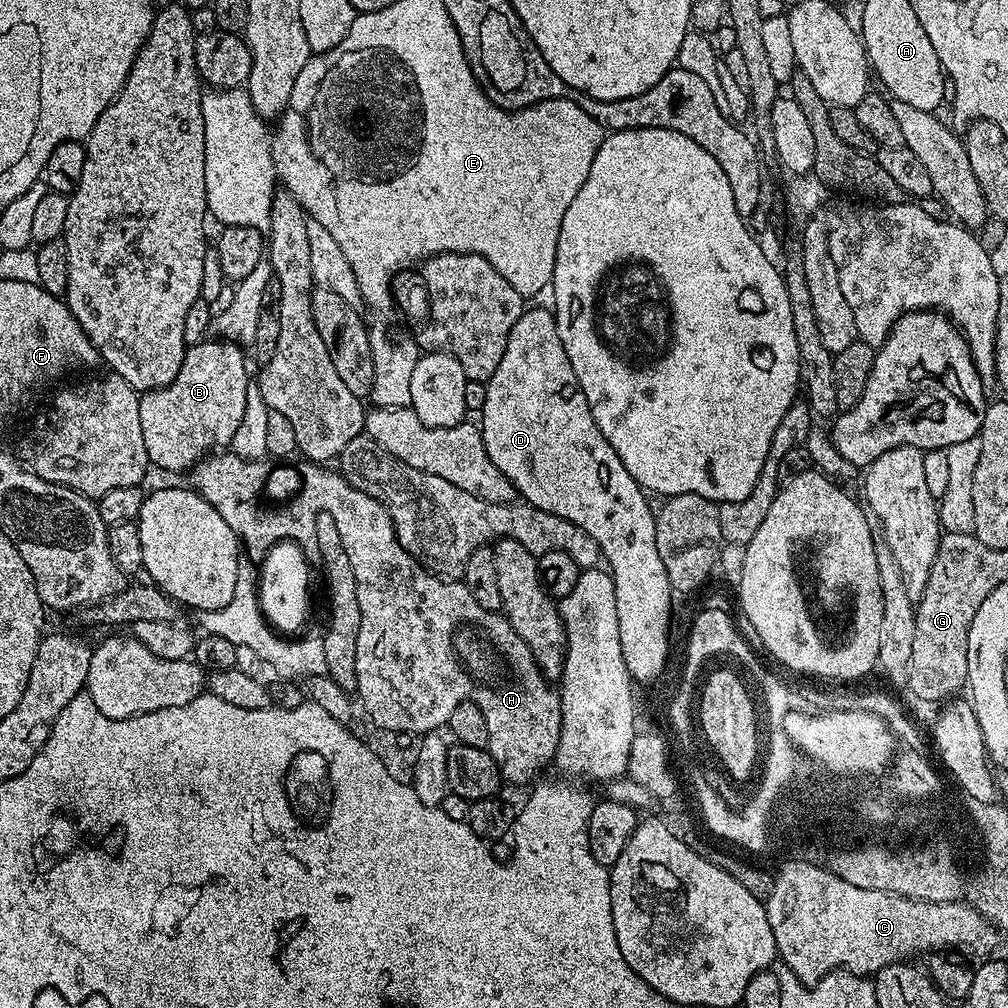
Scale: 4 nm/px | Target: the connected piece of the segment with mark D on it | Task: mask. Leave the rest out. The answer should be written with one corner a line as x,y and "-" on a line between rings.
525,307
524,314
514,322
514,330
510,330
506,354
502,354
498,370
486,381
486,406
482,413
486,454
490,454
490,462
506,474
523,503
558,514
558,518
566,518
566,522
574,522
574,526
586,530
586,534
598,542
603,563
608,563
607,571
616,584
619,634
626,670
636,682
661,679
670,643
668,623
672,620
674,591
655,542
654,508
648,505
649,497
640,484
634,482
630,470
622,466
622,458
614,454
614,446
602,438
602,430
598,430
586,394
582,394
570,366
570,358
566,358
566,350
562,350
555,315
544,308

